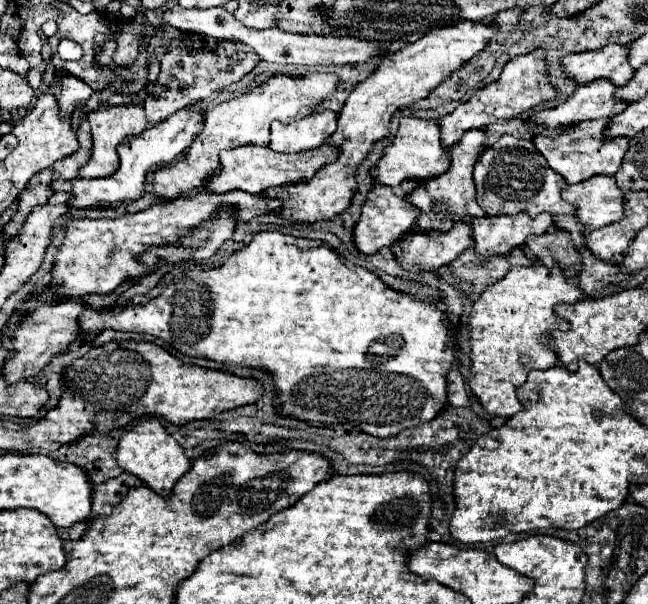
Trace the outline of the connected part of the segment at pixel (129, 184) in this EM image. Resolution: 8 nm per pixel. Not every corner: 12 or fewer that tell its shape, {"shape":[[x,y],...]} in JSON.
{"shape":[[184,107],[118,145],[106,179],[56,181],[70,207],[140,199],[150,169],[186,153],[204,113]]}

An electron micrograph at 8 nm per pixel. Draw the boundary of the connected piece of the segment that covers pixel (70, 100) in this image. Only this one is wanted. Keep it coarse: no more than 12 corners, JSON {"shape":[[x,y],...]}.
{"shape":[[74,75],[62,77],[58,95],[62,113],[74,113],[92,87]]}

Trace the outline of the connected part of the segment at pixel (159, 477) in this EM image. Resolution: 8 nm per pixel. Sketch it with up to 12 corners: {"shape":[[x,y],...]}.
{"shape":[[152,417],[120,439],[120,467],[158,495],[190,471]]}

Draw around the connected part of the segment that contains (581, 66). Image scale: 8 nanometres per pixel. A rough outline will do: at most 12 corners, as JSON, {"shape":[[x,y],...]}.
{"shape":[[606,45],[560,57],[564,77],[578,85],[632,79],[628,49]]}

